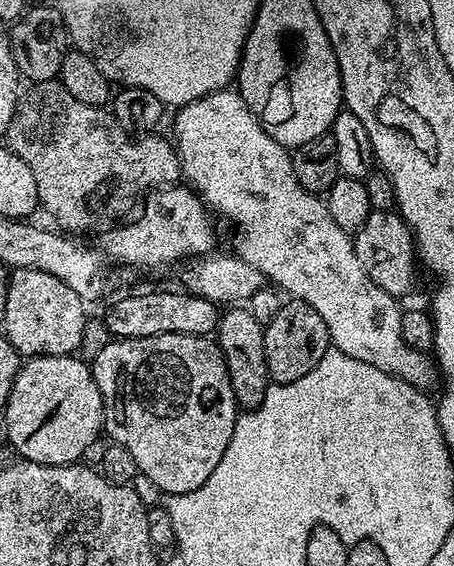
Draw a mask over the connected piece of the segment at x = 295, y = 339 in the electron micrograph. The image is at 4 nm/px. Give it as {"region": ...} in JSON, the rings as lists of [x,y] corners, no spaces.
{"region":[[[286,300],[279,315],[265,326],[265,350],[270,382],[286,385],[295,383],[295,379],[303,379],[307,371],[315,371],[319,359],[323,359],[330,347],[327,323],[323,323],[319,311],[302,301]]]}

